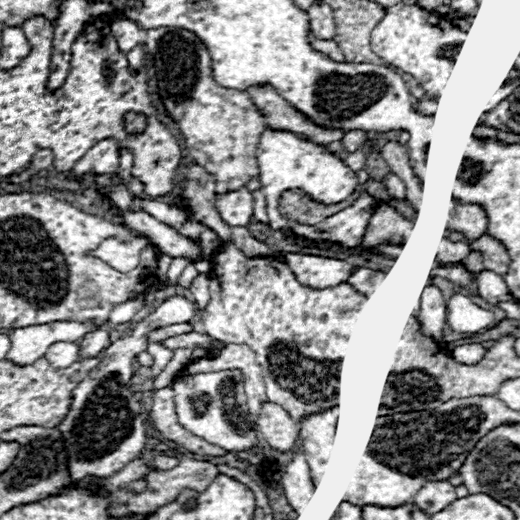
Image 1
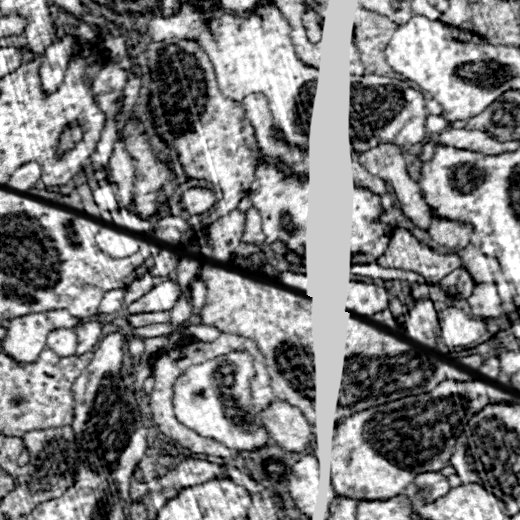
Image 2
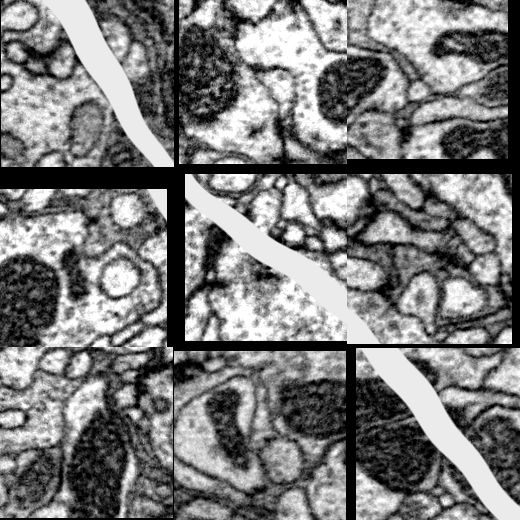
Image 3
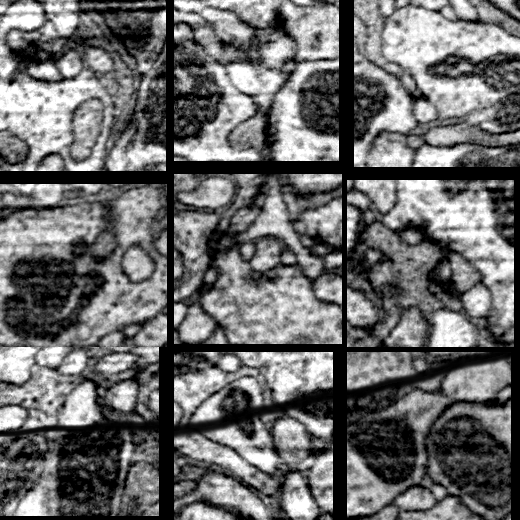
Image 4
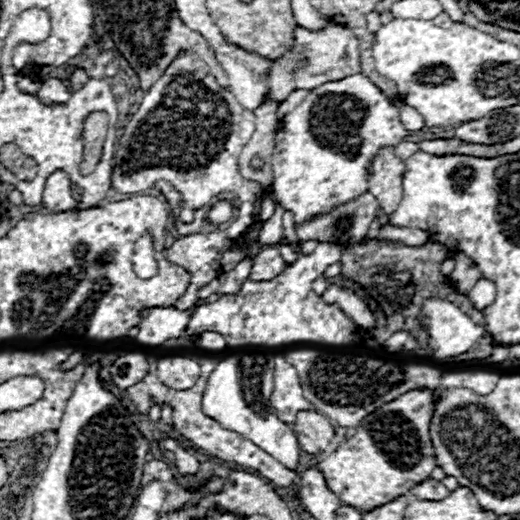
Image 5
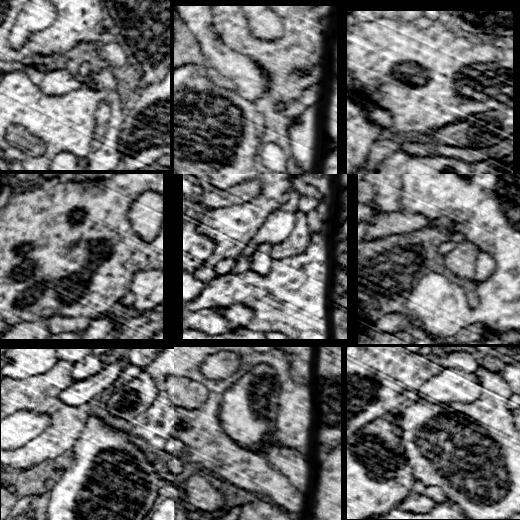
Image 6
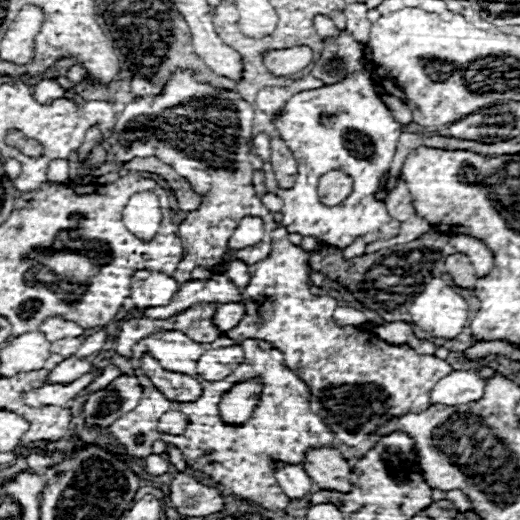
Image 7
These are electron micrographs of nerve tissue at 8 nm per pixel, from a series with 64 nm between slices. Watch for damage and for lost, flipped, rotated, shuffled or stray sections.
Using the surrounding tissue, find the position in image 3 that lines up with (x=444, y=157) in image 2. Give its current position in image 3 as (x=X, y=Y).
(x=435, y=122)

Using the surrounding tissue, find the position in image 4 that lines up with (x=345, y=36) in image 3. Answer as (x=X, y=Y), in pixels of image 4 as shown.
(x=328, y=41)

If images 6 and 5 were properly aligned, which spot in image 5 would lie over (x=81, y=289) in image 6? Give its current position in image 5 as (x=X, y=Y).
(x=84, y=322)

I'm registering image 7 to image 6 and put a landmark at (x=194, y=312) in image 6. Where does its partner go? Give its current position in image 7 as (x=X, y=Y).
(x=176, y=319)

